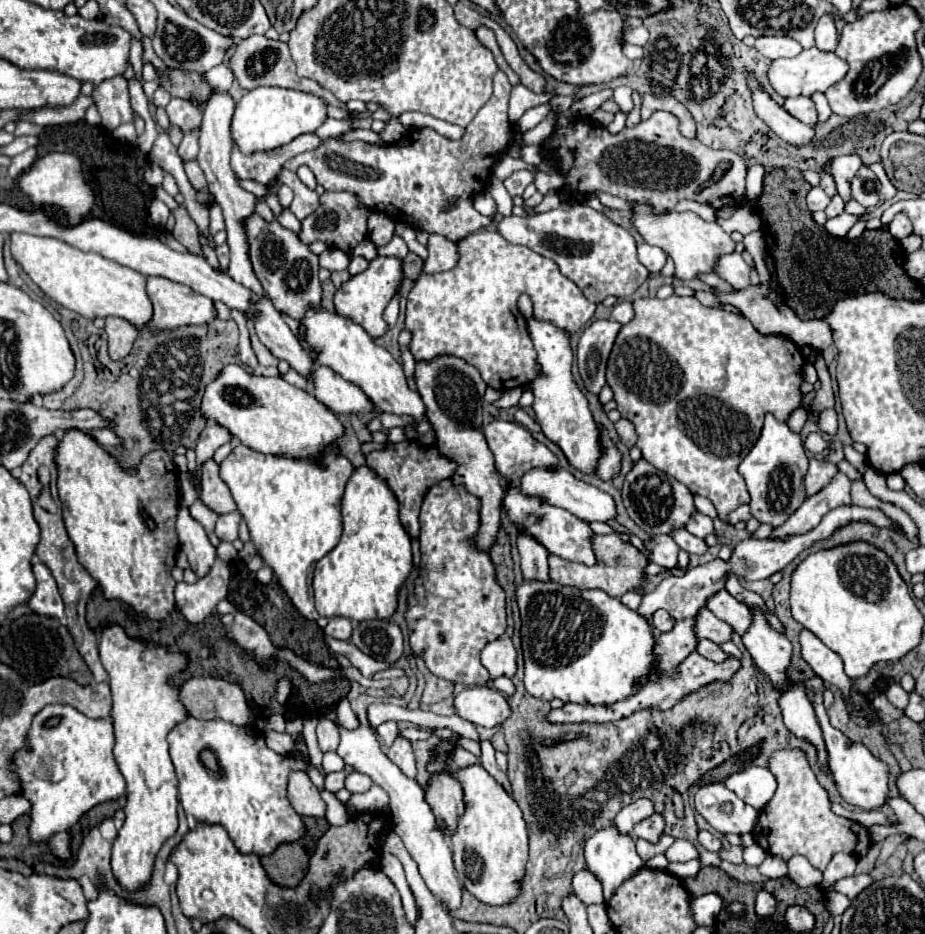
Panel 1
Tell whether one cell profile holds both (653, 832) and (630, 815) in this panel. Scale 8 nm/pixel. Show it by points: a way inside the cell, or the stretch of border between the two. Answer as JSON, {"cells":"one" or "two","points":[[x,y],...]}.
{"cells":"two","points":[[631,834],[632,829],[638,823],[640,823],[640,821],[643,821],[644,819],[651,817],[655,812]]}

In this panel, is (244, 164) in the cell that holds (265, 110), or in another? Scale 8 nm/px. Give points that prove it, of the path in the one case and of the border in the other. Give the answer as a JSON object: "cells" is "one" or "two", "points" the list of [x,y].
{"cells":"two","points":[[234,145],[243,154],[251,155],[277,149],[304,133],[316,132]]}

